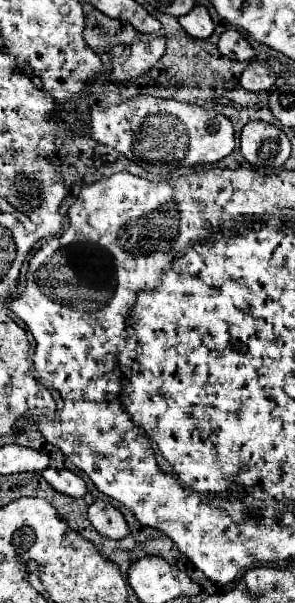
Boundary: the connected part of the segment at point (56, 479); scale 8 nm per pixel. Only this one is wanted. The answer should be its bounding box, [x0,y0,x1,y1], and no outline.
[42,467,86,497]

